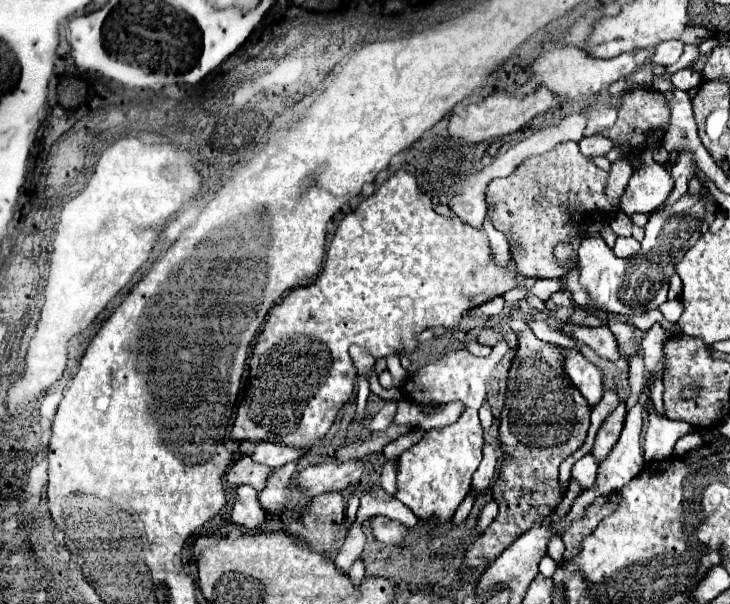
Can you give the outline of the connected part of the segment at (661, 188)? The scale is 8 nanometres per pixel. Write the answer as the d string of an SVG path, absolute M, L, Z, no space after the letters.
M650 156L642 158L642 166L636 170L632 172L630 182L620 198L620 206L628 216L636 212L652 214L662 206L674 188L670 172L664 166L656 164Z

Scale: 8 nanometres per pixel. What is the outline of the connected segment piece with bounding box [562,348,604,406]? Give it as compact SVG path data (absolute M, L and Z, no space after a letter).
M562 348L566 354L566 374L574 382L574 386L580 390L580 394L588 400L590 406L596 406L604 394L602 384L602 372L596 368L588 358L584 358L578 350Z

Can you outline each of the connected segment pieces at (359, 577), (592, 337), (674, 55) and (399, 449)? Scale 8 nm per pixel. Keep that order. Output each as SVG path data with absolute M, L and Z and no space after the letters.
M358 559L351 566L349 576L355 586L359 586L365 577L365 567L361 559Z
M560 322L558 330L572 336L574 340L590 346L598 356L602 356L606 360L614 362L614 360L620 358L618 342L616 342L614 334L604 326L590 328L590 326L578 326L578 324L572 324L572 322Z
M676 40L662 42L660 46L656 46L656 50L652 54L652 62L654 64L662 64L662 66L676 64L676 60L682 56L682 48L684 48L684 44L676 42Z
M416 429L408 434L400 436L394 442L388 444L383 449L383 454L387 459L392 459L392 456L399 456L404 450L416 444L425 434L425 430Z

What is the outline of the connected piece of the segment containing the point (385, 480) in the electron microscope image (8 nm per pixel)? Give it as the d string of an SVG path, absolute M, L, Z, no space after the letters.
M388 460L384 464L382 474L380 474L380 484L388 494L392 494L396 490L396 460Z

